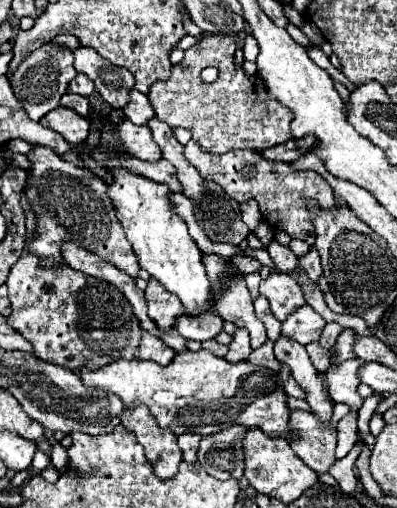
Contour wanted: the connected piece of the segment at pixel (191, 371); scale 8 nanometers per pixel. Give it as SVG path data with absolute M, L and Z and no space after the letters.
M198 350L198 352L184 352L176 354L174 360L168 366L160 366L150 360L114 360L106 366L90 370L88 366L82 366L76 370L80 376L82 384L86 388L100 388L108 390L110 394L118 394L118 398L124 402L126 408L134 410L136 406L144 404L148 406L150 414L156 418L160 428L172 430L172 434L200 434L200 436L210 436L218 430L230 428L234 424L244 424L248 428L262 428L268 436L286 436L290 438L288 432L288 406L286 406L286 394L282 390L282 384L276 384L276 372L268 368L254 366L250 362L228 362L226 358L218 358L210 354L208 350Z

